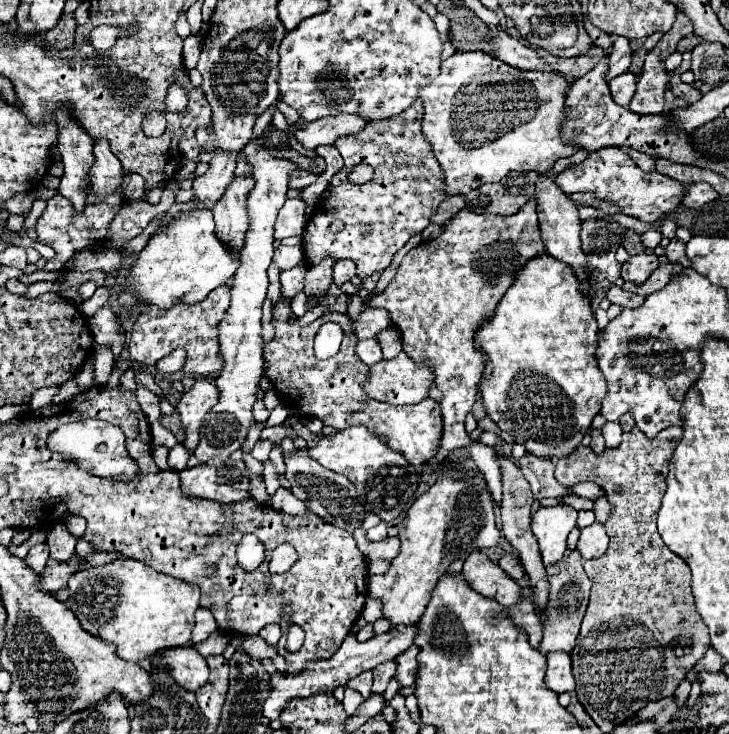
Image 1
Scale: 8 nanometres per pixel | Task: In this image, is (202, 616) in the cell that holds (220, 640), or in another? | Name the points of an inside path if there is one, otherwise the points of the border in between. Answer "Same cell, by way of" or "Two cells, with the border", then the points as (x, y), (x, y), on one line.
Two cells, with the border (192, 645), (199, 644), (201, 641), (206, 640), (206, 638), (210, 637), (211, 633), (216, 632), (218, 628)

